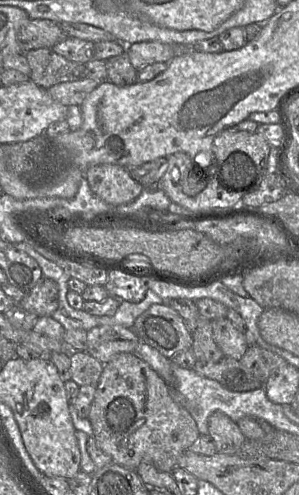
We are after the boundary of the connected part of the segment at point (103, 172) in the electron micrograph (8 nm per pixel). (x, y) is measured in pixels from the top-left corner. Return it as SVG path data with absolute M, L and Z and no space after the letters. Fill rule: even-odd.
M115 164L90 167L85 175L91 191L112 206L126 205L136 200L143 187L130 174L130 170Z

